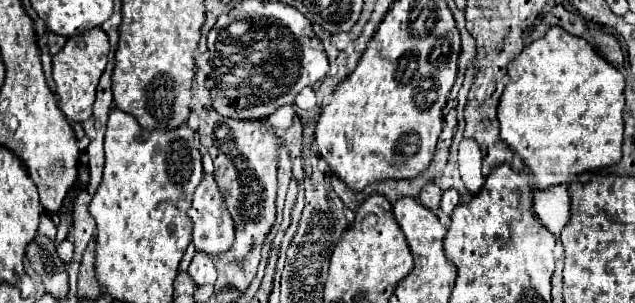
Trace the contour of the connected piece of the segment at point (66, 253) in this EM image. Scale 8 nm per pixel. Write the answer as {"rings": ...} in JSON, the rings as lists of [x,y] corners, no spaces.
{"rings":[[[72,237],[64,239],[62,243],[58,243],[58,255],[64,263],[72,261],[72,255],[74,255],[74,243],[72,243]]]}

